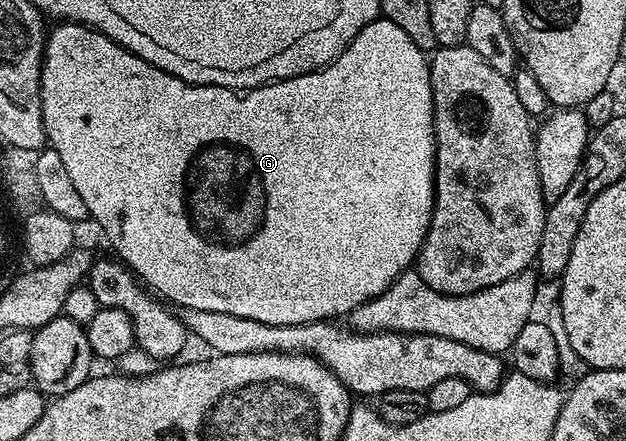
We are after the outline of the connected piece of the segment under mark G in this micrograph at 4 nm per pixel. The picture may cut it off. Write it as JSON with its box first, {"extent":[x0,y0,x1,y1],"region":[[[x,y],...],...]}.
{"extent":[40,16,436,326],"region":[[[381,16],[375,18],[370,24],[366,24],[366,28],[362,28],[362,32],[358,32],[358,36],[354,36],[352,43],[330,65],[322,67],[321,70],[293,78],[283,78],[281,82],[267,82],[265,86],[255,86],[253,90],[241,92],[225,86],[194,86],[190,82],[183,82],[178,76],[168,74],[165,70],[159,70],[154,64],[134,56],[125,46],[118,45],[105,34],[99,34],[97,30],[92,30],[88,26],[64,22],[56,24],[53,30],[51,27],[44,44],[44,67],[40,70],[40,99],[42,100],[44,131],[48,134],[47,145],[54,152],[58,152],[58,156],[62,156],[62,165],[66,167],[66,173],[70,175],[74,188],[78,188],[89,215],[94,222],[96,218],[97,224],[104,229],[109,244],[116,249],[115,257],[123,262],[149,291],[155,292],[161,299],[167,300],[176,308],[185,306],[191,310],[226,312],[275,326],[303,326],[306,322],[335,319],[335,314],[351,315],[352,311],[358,309],[364,302],[384,293],[395,282],[397,276],[403,274],[420,257],[420,249],[432,223],[432,203],[436,197],[434,185],[436,180],[436,133],[432,123],[432,85],[430,84],[428,63],[429,59],[426,57],[425,51],[420,50],[418,44],[414,44],[414,40],[410,40],[410,36],[406,36],[406,32],[402,32],[402,28],[398,28],[398,24]]]}

